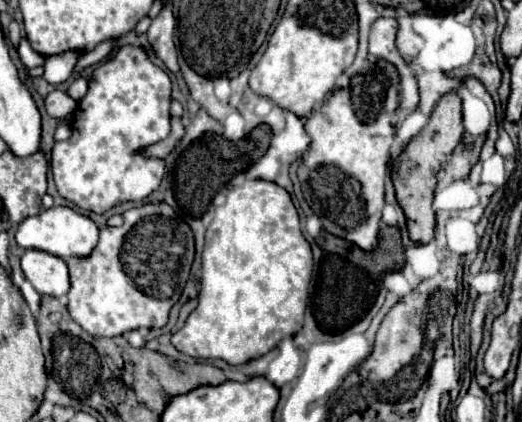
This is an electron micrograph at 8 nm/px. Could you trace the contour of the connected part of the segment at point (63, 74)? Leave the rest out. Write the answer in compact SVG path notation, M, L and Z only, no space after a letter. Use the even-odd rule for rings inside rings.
M63 51L59 55L45 57L45 81L49 83L63 83L73 75L73 69L83 53L81 51Z

